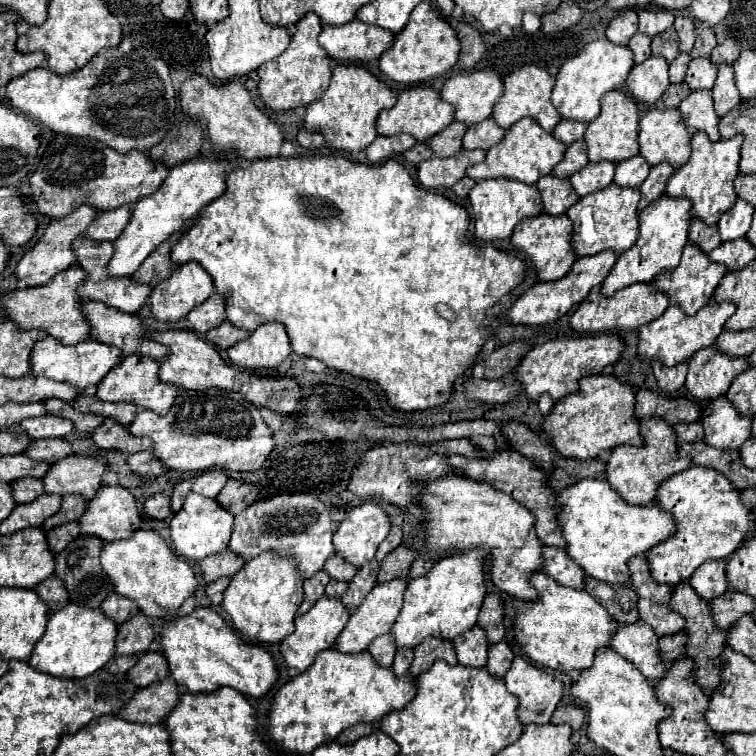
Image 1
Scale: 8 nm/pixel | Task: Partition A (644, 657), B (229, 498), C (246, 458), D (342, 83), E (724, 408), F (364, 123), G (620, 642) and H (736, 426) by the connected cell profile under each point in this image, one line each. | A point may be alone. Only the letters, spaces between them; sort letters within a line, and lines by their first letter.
A G
B
C
D F
E H

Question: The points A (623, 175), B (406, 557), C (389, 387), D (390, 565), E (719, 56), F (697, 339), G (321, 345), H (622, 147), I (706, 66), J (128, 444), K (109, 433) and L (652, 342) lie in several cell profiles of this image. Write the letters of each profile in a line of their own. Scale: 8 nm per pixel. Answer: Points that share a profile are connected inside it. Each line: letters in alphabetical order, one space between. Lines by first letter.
A
B D
C G
E
F L
H
I
J K

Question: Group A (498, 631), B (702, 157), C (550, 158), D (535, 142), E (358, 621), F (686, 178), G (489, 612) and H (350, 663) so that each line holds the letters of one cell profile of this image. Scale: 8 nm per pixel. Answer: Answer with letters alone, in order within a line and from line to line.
A G
B F
C D
E
H

